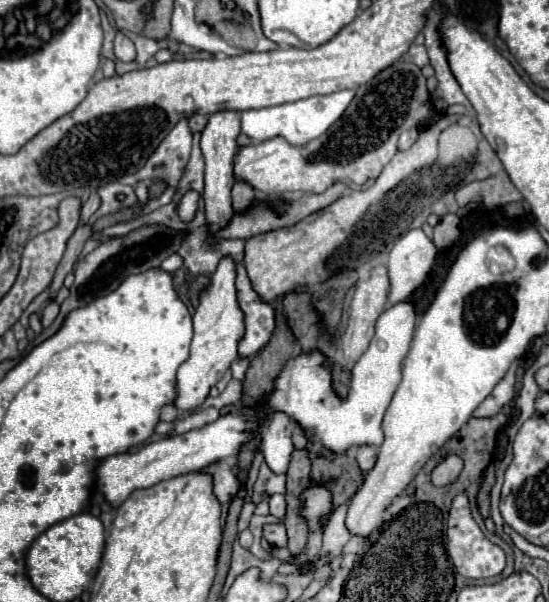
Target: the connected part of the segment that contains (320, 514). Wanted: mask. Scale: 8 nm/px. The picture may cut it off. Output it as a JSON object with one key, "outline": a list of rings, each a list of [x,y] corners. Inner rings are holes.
{"outline":[[[307,481],[305,489],[299,493],[299,515],[309,525],[319,525],[321,529],[329,521],[329,515],[333,511],[333,495],[325,485],[319,485],[315,481]]]}

